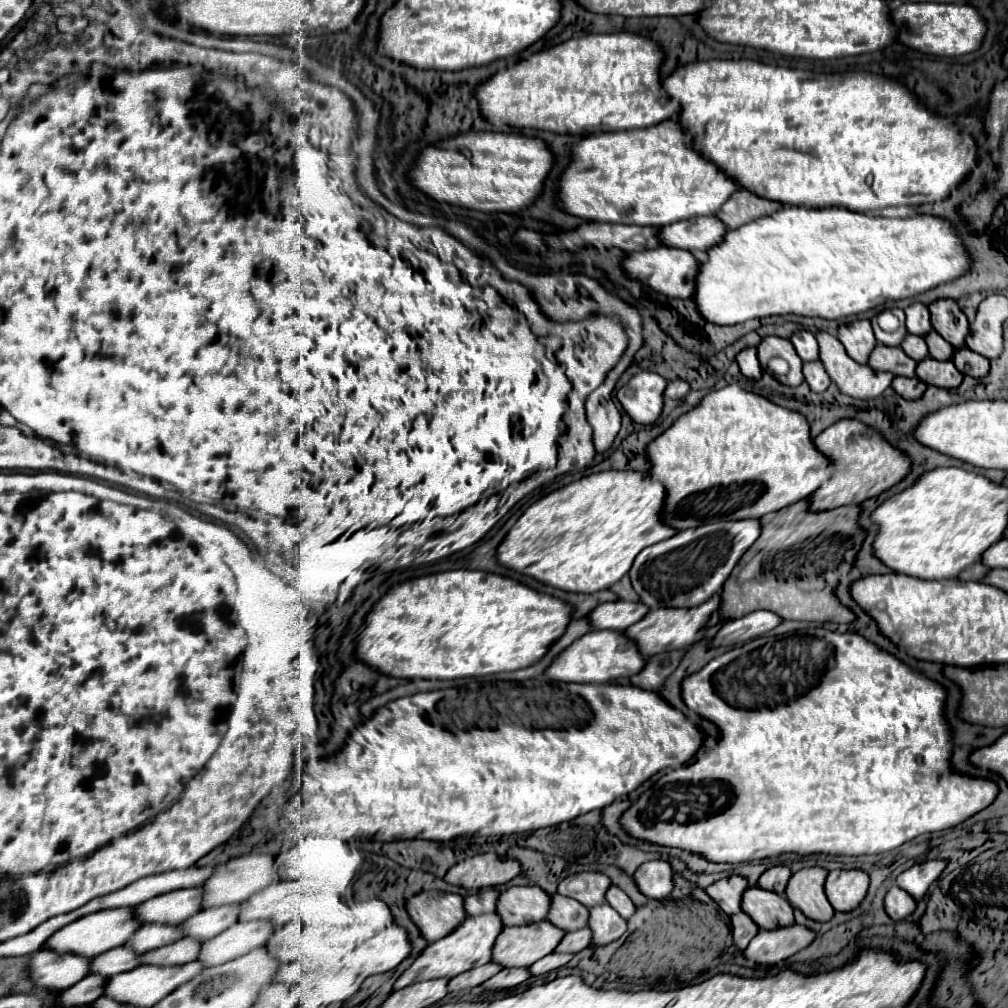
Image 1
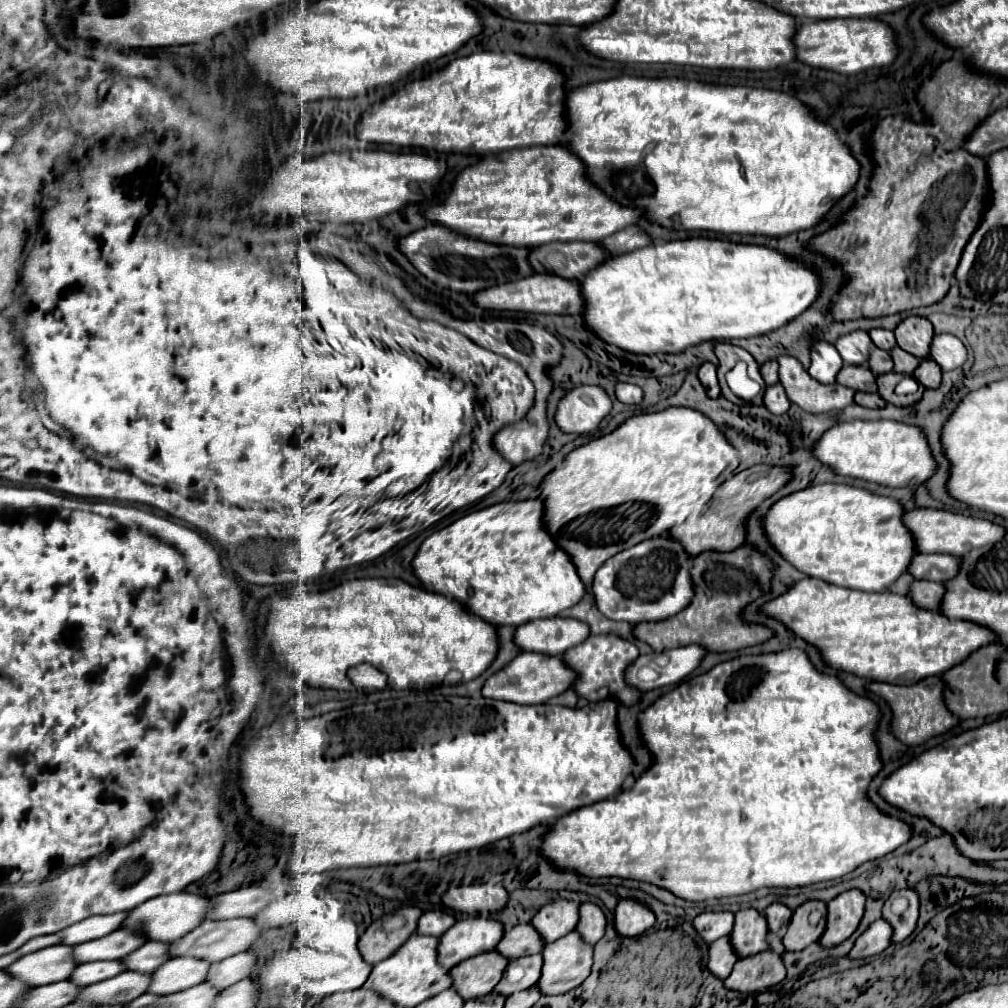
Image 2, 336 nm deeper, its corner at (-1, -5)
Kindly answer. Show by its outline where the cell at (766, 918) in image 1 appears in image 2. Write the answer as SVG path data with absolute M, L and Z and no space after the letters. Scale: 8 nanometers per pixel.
M739 910L735 914L735 926L733 926L733 932L729 934L729 938L731 938L733 950L739 958L745 958L745 956L767 950L769 948L767 946L767 922L765 922L763 914L759 914L757 910Z

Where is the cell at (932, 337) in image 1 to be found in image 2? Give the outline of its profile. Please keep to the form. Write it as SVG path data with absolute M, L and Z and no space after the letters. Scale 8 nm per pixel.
M897 346L891 348L891 358L893 358L893 372L899 374L911 374L911 370L915 370L915 366L919 364L919 358L915 358L913 354L907 354L905 350L899 350Z

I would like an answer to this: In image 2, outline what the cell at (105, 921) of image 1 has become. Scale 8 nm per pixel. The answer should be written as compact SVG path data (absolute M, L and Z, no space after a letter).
M57 944L19 958L7 966L5 972L23 982L27 988L35 988L67 980L75 966L77 964L71 958L71 946Z

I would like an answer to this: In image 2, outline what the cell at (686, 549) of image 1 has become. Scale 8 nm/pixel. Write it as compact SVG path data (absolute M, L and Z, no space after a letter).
M667 536L651 538L611 556L603 568L597 570L593 580L599 612L611 620L625 620L629 624L659 622L677 614L687 606L693 594L689 580L691 562L693 558Z

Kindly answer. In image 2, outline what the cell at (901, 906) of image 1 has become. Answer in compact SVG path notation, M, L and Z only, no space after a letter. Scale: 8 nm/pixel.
M875 920L857 940L851 952L847 954L849 958L869 958L875 954L881 954L887 946L891 944L891 926L883 920Z

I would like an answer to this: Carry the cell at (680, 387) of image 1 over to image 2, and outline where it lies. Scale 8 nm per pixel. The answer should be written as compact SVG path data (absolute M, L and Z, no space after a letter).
M617 384L613 398L623 404L639 404L643 398L643 392L641 392L641 388L637 388L633 384Z

